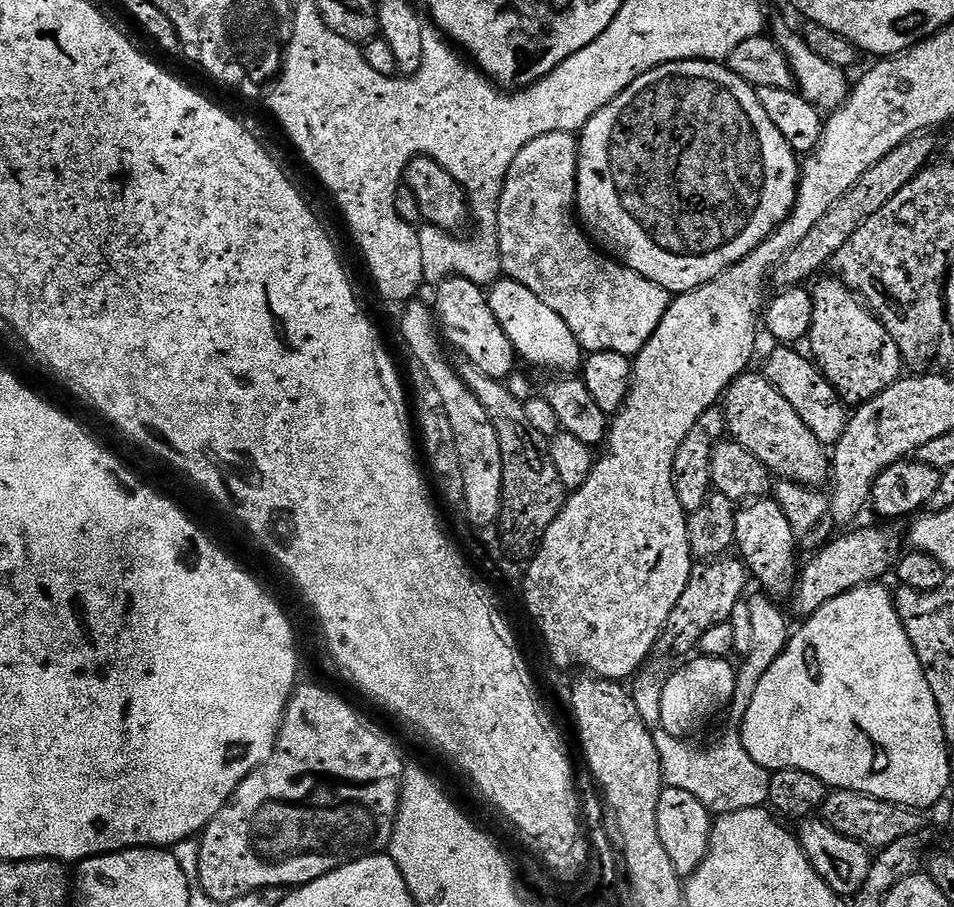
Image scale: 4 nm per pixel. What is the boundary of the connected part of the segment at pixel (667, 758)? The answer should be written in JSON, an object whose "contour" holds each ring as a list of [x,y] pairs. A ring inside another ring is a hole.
{"contour":[[[739,735],[724,736],[713,742],[709,748],[687,748],[684,744],[664,744],[662,748],[664,778],[671,787],[678,790],[690,790],[713,814],[764,808],[772,799],[773,773],[763,768],[750,753]]]}

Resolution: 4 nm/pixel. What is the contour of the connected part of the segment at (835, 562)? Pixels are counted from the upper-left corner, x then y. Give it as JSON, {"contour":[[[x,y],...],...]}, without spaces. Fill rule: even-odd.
{"contour":[[[853,527],[851,530],[853,532],[848,532],[845,534],[845,536],[840,536],[837,538],[837,540],[832,540],[829,542],[828,545],[825,546],[824,549],[821,550],[820,553],[817,554],[816,557],[813,558],[812,561],[809,562],[808,565],[804,568],[804,574],[800,578],[800,585],[796,588],[796,597],[792,600],[792,608],[794,611],[797,612],[798,615],[800,615],[800,618],[807,618],[810,616],[813,616],[822,605],[824,605],[826,602],[830,602],[834,598],[838,598],[842,594],[846,594],[850,590],[854,590],[858,586],[862,586],[863,584],[870,584],[873,582],[880,582],[883,581],[885,578],[884,575],[891,573],[893,569],[895,569],[897,563],[898,563],[898,557],[901,555],[902,549],[900,549],[900,532],[896,528],[856,528]]]}

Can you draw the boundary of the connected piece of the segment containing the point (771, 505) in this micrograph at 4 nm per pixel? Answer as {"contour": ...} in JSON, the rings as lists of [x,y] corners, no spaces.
{"contour":[[[760,498],[748,505],[749,508],[740,508],[736,513],[735,543],[748,552],[746,563],[751,575],[765,580],[772,588],[780,588],[791,578],[796,568],[797,529],[792,527],[775,498]]]}

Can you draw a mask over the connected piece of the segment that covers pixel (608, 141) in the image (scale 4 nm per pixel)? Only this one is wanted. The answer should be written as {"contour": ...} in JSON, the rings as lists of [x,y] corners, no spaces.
{"contour":[[[675,60],[644,72],[622,94],[618,94],[614,102],[590,118],[578,143],[580,166],[576,194],[579,219],[586,222],[592,232],[596,231],[625,265],[654,283],[661,284],[671,294],[694,290],[718,278],[727,268],[749,256],[790,215],[800,190],[801,161],[787,138],[779,132],[778,126],[768,117],[757,89],[732,71],[727,63],[715,60]]]}

